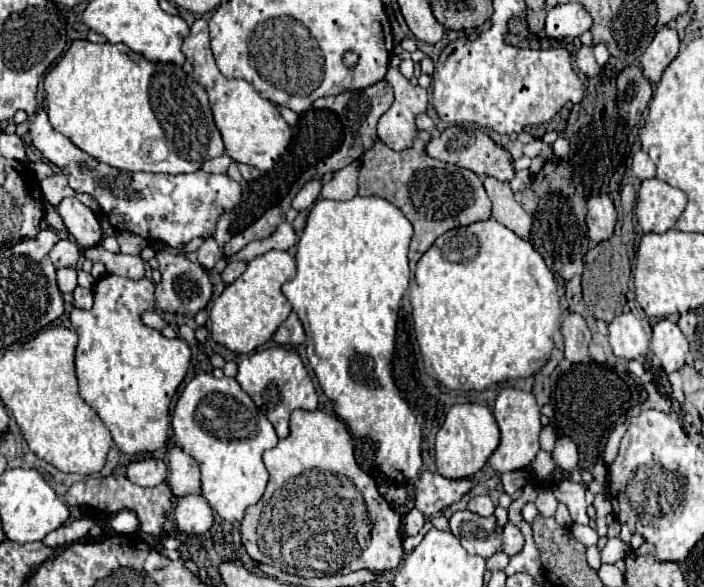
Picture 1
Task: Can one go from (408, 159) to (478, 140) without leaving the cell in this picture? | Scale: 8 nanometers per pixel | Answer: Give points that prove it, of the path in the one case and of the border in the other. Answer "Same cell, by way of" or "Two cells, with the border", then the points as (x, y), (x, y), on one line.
Two cells, with the border (433, 134), (431, 141), (425, 146), (426, 153), (430, 157), (444, 163), (469, 169), (482, 179)

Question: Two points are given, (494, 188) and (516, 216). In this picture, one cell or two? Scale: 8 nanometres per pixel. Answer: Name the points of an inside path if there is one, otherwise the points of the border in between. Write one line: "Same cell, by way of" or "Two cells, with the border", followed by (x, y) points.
Same cell, by way of (506, 204)

